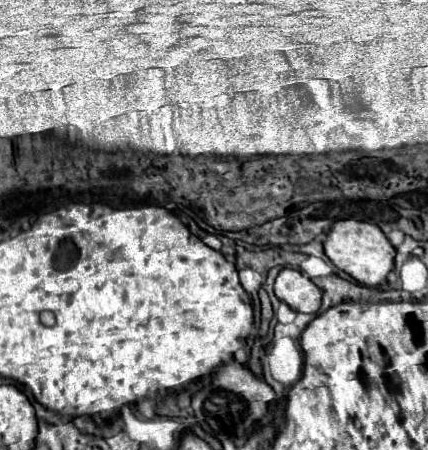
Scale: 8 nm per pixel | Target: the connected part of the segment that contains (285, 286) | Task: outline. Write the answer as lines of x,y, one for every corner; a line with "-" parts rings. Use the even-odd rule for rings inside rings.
283,268
275,280
275,296
295,312
315,314
321,308
321,290
299,270

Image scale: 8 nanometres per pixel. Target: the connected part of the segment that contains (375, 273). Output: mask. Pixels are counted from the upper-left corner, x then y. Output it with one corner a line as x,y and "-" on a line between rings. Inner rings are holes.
339,220
333,224
327,240
323,242
327,258
345,274
349,274
355,282
375,288
387,282
387,274
395,266
395,248
385,238
379,226
361,222
361,220

